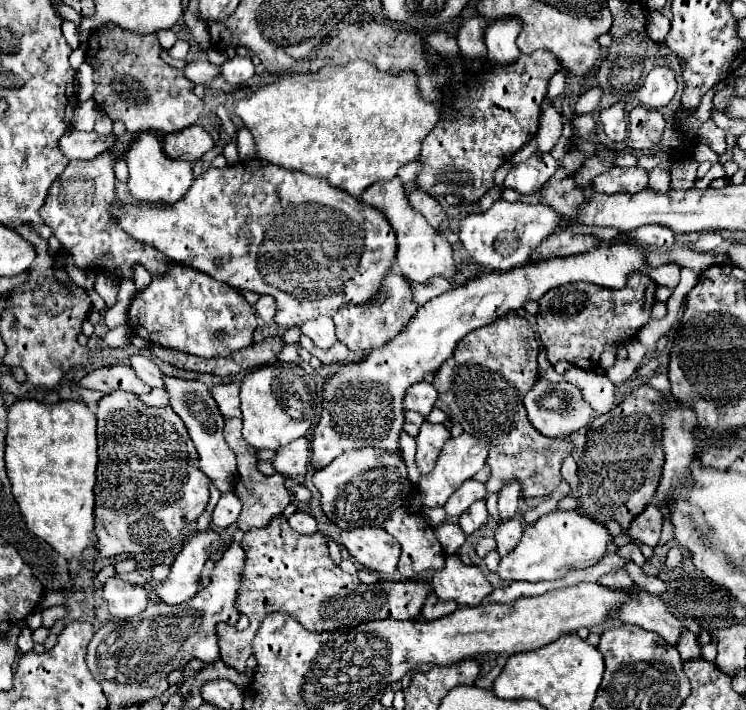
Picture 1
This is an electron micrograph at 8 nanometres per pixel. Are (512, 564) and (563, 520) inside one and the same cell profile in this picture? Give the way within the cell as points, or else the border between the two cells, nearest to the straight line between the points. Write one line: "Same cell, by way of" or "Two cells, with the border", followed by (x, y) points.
Same cell, by way of (536, 543)

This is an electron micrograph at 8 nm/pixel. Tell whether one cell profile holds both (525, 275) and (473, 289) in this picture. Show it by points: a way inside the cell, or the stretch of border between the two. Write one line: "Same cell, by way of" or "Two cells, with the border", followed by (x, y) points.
Same cell, by way of (498, 282)

